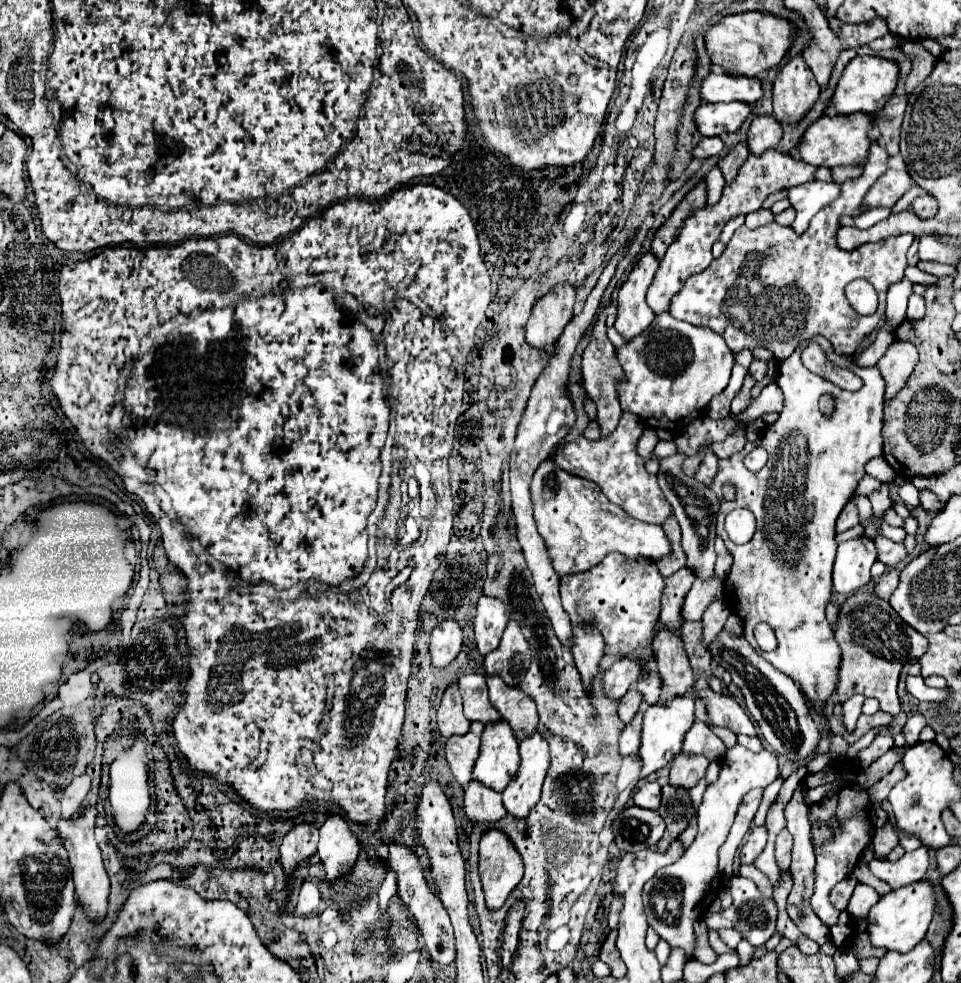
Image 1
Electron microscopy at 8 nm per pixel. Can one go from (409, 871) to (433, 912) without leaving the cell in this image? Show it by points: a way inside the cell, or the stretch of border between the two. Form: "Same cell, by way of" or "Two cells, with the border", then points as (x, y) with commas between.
Same cell, by way of (423, 893)

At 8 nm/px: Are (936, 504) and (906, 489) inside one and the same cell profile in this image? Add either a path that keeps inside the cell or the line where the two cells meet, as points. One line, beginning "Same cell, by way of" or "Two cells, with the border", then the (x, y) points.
Two cells, with the border (920, 490), (919, 497), (921, 499), (921, 507)

